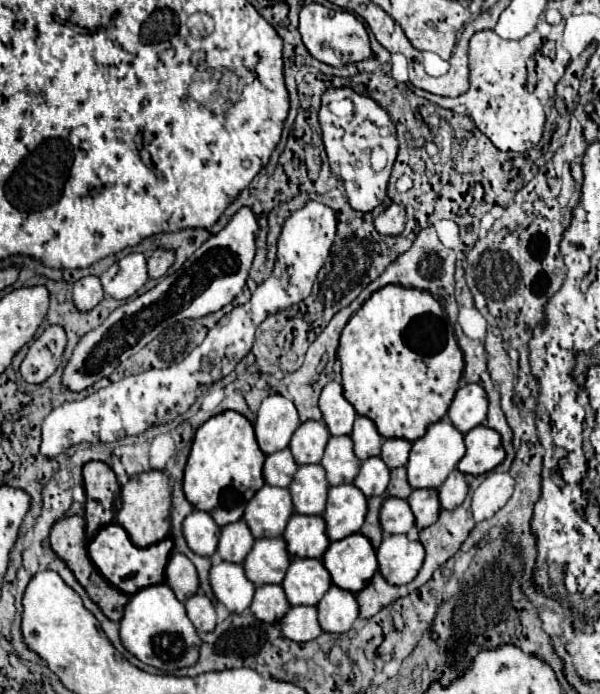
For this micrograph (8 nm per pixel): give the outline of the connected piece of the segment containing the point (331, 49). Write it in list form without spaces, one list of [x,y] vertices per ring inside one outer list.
[[[307,4],[301,10],[301,38],[313,58],[323,60],[329,66],[345,66],[361,62],[371,56],[369,36],[365,26],[345,10],[331,10],[321,4]]]

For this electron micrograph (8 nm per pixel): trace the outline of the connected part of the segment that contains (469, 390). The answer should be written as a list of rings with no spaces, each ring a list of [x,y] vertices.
[[[465,384],[457,390],[449,408],[449,420],[467,434],[471,428],[481,426],[487,420],[489,398],[481,384]]]

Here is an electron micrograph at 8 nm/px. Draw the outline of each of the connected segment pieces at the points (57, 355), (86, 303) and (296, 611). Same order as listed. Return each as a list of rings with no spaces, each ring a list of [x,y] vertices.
[[[49,326],[45,332],[33,340],[27,356],[21,362],[21,376],[29,384],[41,384],[47,380],[63,360],[63,350],[67,346],[67,336],[63,326]]]
[[[85,276],[75,282],[73,302],[79,310],[85,312],[85,310],[95,308],[95,304],[99,304],[103,296],[105,294],[103,294],[103,286],[101,286],[99,276]]]
[[[293,606],[285,614],[281,628],[283,628],[283,636],[295,642],[315,640],[323,632],[317,620],[317,606]]]

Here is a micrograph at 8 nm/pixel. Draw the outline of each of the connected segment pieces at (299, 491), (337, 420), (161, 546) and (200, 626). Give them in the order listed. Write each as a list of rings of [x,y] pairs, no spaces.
[[[321,464],[301,466],[295,472],[289,490],[293,496],[295,512],[309,514],[309,516],[325,512],[329,484],[327,484],[327,478],[325,478]]]
[[[333,380],[329,382],[319,398],[319,408],[323,412],[323,422],[329,426],[329,432],[333,436],[351,434],[353,422],[357,418],[355,408],[345,400],[341,382]]]
[[[109,524],[107,528],[103,528],[95,540],[89,544],[89,556],[93,560],[93,564],[99,568],[99,572],[103,572],[103,576],[121,592],[125,594],[135,594],[141,588],[153,586],[153,584],[161,584],[165,580],[165,564],[169,560],[169,554],[173,550],[173,540],[165,538],[157,544],[151,544],[147,548],[139,548],[131,542],[129,534],[123,530],[123,526],[119,524]]]
[[[195,594],[191,596],[191,600],[185,602],[187,608],[187,616],[189,620],[195,624],[195,628],[199,632],[211,632],[217,626],[217,612],[215,612],[215,604],[211,598],[207,598],[205,594]]]

